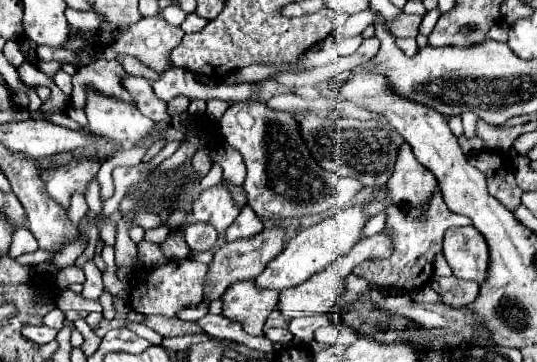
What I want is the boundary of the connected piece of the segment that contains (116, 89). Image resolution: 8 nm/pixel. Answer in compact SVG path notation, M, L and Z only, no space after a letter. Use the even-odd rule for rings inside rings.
M97 58L93 64L79 68L79 76L73 78L73 94L67 106L67 116L77 120L79 124L87 126L87 116L85 116L85 94L89 90L101 92L103 96L115 96L121 98L129 104L135 106L135 100L131 94L123 88L123 78L127 72L117 60L107 60L107 58Z

